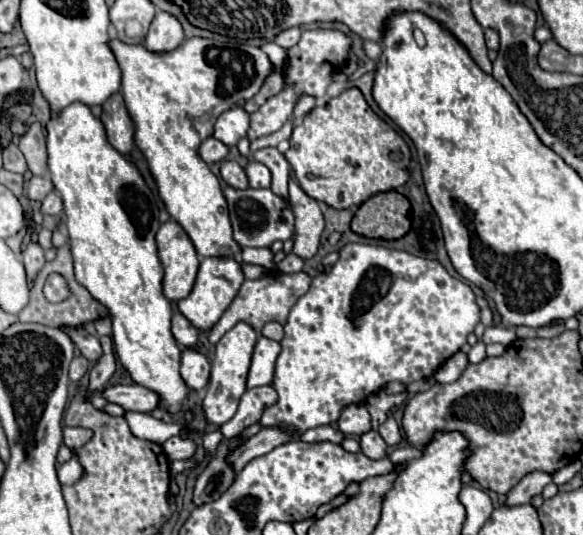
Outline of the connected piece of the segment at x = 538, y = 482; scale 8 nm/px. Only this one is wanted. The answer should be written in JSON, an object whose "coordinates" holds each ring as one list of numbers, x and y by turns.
{"coordinates":[[529,473,525,475,509,493,507,493,507,501,505,505,509,507,515,507,515,505,523,505,523,503,531,503,531,499,535,495,539,495,543,491,545,485,551,483,551,475,547,473]]}

